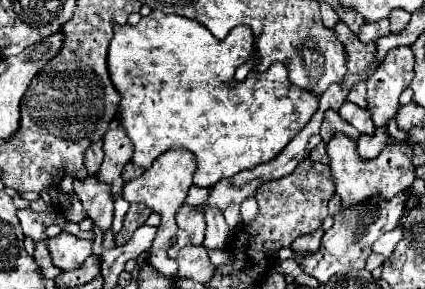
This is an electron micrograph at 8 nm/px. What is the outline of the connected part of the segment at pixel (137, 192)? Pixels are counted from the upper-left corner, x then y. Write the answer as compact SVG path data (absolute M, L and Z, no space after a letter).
M168 150L162 156L158 156L156 162L140 178L126 182L122 196L130 204L144 204L152 212L160 214L162 216L162 230L164 230L164 226L174 220L176 208L180 208L180 204L184 202L186 192L192 186L192 174L194 174L194 170L196 170L196 162L194 162L194 156L190 152L186 152L186 150Z

